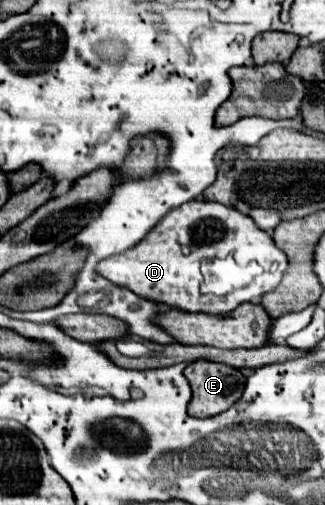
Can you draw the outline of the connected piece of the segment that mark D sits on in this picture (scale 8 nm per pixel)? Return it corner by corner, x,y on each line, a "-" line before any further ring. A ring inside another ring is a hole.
195,199
171,209
133,249
127,249
119,255
99,261
95,273
111,281
113,285
125,287
135,295
155,303
163,303
187,313
201,311
211,315
223,315
233,311
237,305
245,301
259,303
263,293
279,285
285,269
287,269
285,253
277,249
277,245
271,241
271,235
261,231
251,221
251,217
239,213
237,209
225,207
221,203
-
229,253
245,255
247,261
257,261
263,267
259,289
237,289
237,291
229,291
223,297
201,295
199,291
201,259
209,259
209,261
215,257
221,259
227,257

